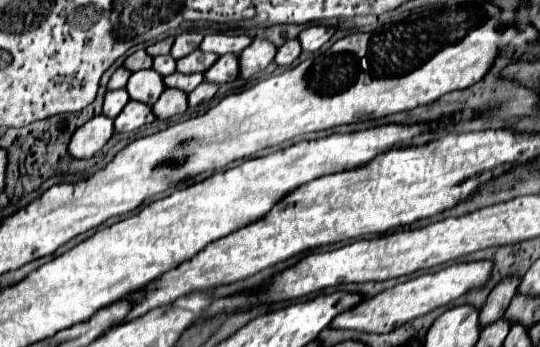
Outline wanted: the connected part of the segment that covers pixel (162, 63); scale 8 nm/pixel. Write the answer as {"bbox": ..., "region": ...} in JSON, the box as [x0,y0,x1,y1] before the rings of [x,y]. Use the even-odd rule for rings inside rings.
{"bbox":[151,54,175,76],"region":[[[169,54],[167,56],[157,56],[157,58],[153,58],[153,66],[151,68],[155,68],[157,74],[167,76],[167,74],[175,72],[175,58],[169,56]]]}

